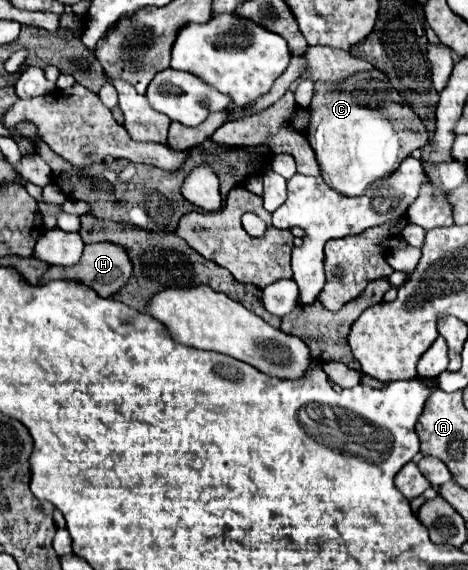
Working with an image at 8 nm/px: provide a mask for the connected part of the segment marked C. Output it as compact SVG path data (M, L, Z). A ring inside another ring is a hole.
M377 68L355 72L339 84L315 84L307 140L317 156L321 178L333 190L343 196L361 196L369 184L393 174L401 148L397 134L405 156L427 144L423 122L407 104L401 104L399 92Z

